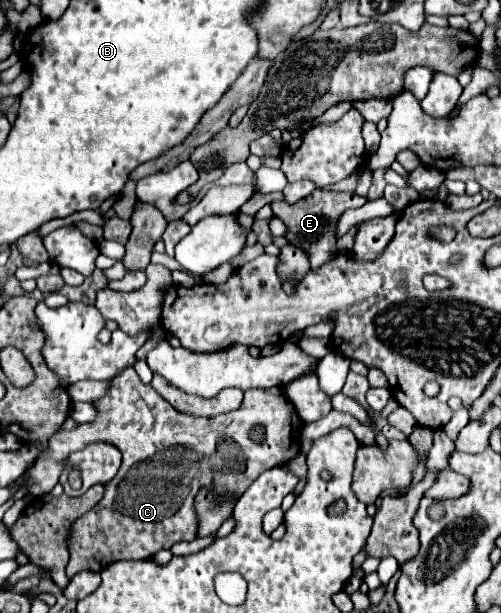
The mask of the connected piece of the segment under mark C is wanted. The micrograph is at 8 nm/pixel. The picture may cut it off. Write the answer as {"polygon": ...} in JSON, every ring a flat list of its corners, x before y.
{"polygon":[[125,368,119,376,109,380,105,396,95,400,93,406,97,410,95,420,79,424,77,428,67,432,57,432,57,436,53,436,49,442,47,454,43,458,37,458,37,462,29,470,29,476,25,480,17,480,17,488,25,484,27,492,35,497,43,496,50,493,58,483,64,464,72,452,80,451,97,441,115,444,121,450,121,470,111,482,105,484,103,498,69,528,69,578,83,570,101,572,107,564,117,560,145,560,163,548,171,548,175,542,195,540,199,524,199,518,195,516,195,496,201,488,209,488,221,500,237,500,261,472,281,466,301,452,301,420,295,414,293,404,289,404,285,396,273,396,263,390,247,390,243,404,237,410,213,418,199,418,175,410,149,384,143,384,133,368]]}

